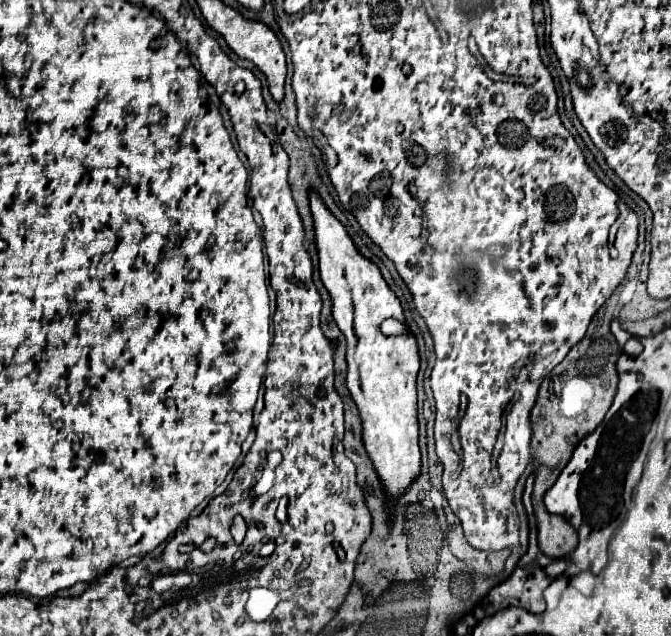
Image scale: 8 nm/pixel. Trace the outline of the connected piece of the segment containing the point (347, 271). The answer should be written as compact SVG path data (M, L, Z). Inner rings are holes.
M312 191L310 193L310 207L314 215L314 229L316 229L316 247L320 257L320 277L326 285L330 297L332 297L332 315L338 323L340 331L346 337L348 349L346 349L346 361L348 361L348 373L346 373L346 387L350 391L352 401L358 407L360 421L362 421L362 441L368 451L368 457L374 463L376 475L380 479L382 491L386 495L386 513L388 523L392 523L394 517L394 505L398 497L402 497L408 487L418 479L420 475L420 445L418 445L418 407L416 407L416 375L420 369L420 357L418 357L418 343L416 337L408 331L400 335L382 335L380 325L384 319L404 319L400 301L386 285L380 269L370 263L366 257L362 257L348 237L344 225L326 209L322 199Z

